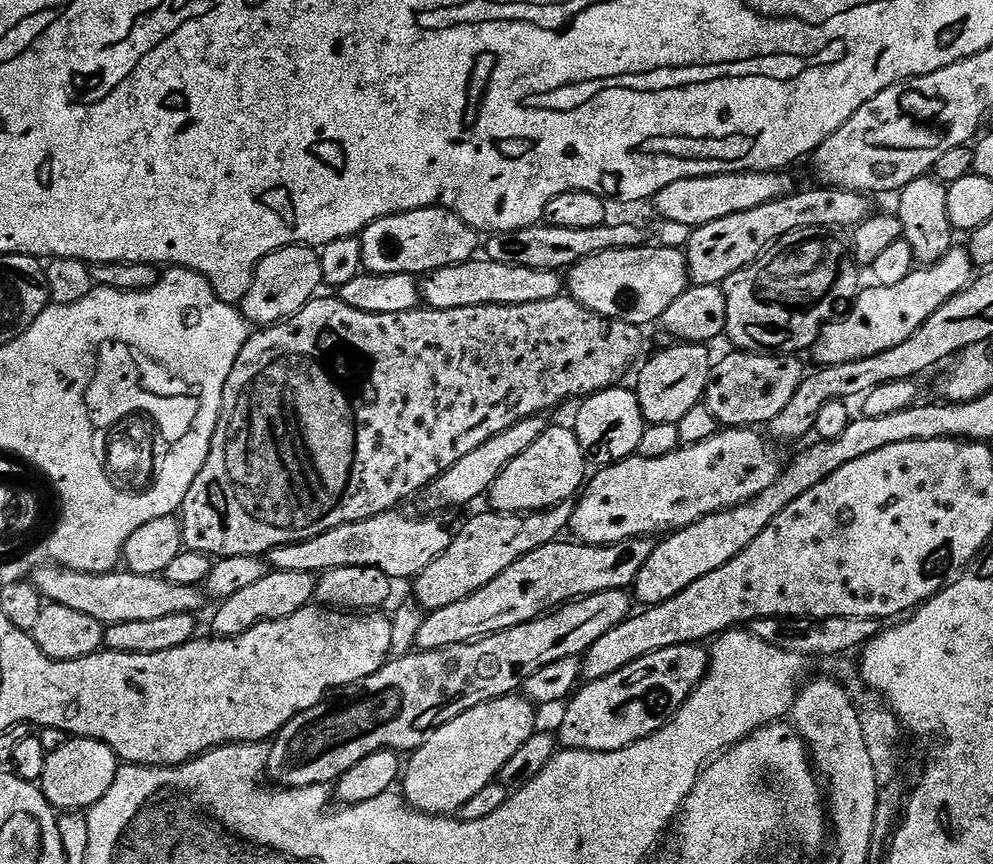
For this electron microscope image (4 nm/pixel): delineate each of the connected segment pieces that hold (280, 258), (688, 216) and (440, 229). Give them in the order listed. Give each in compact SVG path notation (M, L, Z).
M291 244L271 252L257 266L254 278L250 282L250 290L246 290L246 298L242 305L244 319L252 326L271 326L288 320L298 314L317 295L322 288L322 264L319 251L303 244Z
M791 171L774 172L731 172L721 176L699 176L698 178L682 178L682 182L670 182L670 186L662 186L658 194L652 197L651 207L656 207L660 220L678 222L681 226L698 229L710 222L718 222L718 218L730 218L730 214L742 214L742 210L754 210L754 206L766 206L766 202L781 200L797 191L798 184L792 181Z
M445 208L410 210L375 220L369 228L360 233L358 239L362 246L363 271L379 276L410 274L417 278L437 272L439 268L464 264L477 255L482 244L476 229L462 222L458 214Z

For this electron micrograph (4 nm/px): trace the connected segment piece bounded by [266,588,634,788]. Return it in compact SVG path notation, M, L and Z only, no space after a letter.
M625 589L602 590L598 594L582 596L578 600L561 604L555 610L549 610L522 626L473 640L471 644L446 646L442 650L430 652L413 650L407 656L389 659L377 672L370 674L370 678L362 678L349 688L339 689L310 710L297 712L296 717L282 731L277 732L271 741L268 748L267 779L281 788L331 785L342 774L346 774L350 766L358 766L362 758L370 758L370 754L375 752L391 750L411 754L427 742L431 732L446 726L446 722L458 718L458 714L466 714L466 710L474 710L474 706L479 704L519 693L526 678L530 678L530 674L537 670L542 670L542 666L550 666L550 662L558 662L561 658L583 657L590 646L594 646L594 642L602 638L602 634L614 630L614 626L633 615L632 604L634 605L633 597Z

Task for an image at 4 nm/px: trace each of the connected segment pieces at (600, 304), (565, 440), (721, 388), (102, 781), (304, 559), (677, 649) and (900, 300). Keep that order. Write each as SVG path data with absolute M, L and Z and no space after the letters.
M645 246L630 250L606 250L602 254L594 254L590 258L582 258L573 268L566 272L566 292L573 300L589 308L594 314L605 316L611 320L621 320L627 324L645 326L656 324L660 316L690 286L688 278L688 258L681 249Z
M550 426L526 454L518 454L518 458L498 474L490 493L491 507L497 512L541 512L569 503L586 483L584 467L586 461L575 431L571 427Z
M739 350L729 351L729 356L724 356L721 360L717 359L712 366L712 373L708 379L708 385L704 391L703 404L710 410L710 414L714 414L714 418L724 428L752 428L753 426L760 426L756 424L764 424L764 426L771 425L774 418L778 418L778 414L782 414L786 402L790 402L790 398L794 398L794 394L798 394L798 386L802 383L806 375L806 368L800 365L801 357L796 354L761 354L758 352L742 352Z
M69 738L61 749L46 758L46 770L38 782L45 798L57 810L87 810L92 808L114 786L118 761L114 750L97 740Z
M404 510L383 512L358 522L334 526L326 534L318 534L309 540L283 544L267 553L266 559L277 572L294 570L301 574L332 574L337 570L382 570L393 582L411 581L434 558L438 558L450 546L454 532L435 515L407 516Z
M700 644L666 646L666 650L654 650L654 654L646 654L630 662L630 666L614 670L614 674L606 678L581 683L567 701L568 709L560 720L559 747L573 752L611 754L614 750L630 747L642 738L650 738L658 730L662 730L662 726L670 723L686 698L690 698L692 691L700 685L700 679L708 670L709 659L709 649Z
M953 246L937 264L917 267L909 276L894 286L876 284L865 287L848 310L847 316L832 321L818 334L810 355L817 365L838 366L842 362L858 362L862 358L874 358L894 346L902 346L914 330L918 330L950 298L964 291L974 279L974 269L967 251Z

